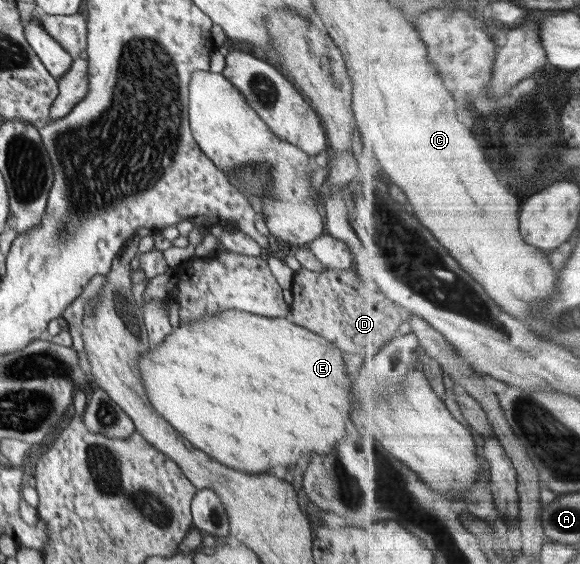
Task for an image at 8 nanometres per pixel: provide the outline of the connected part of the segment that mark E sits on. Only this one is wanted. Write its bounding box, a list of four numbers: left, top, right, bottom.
[138,309,355,473]

